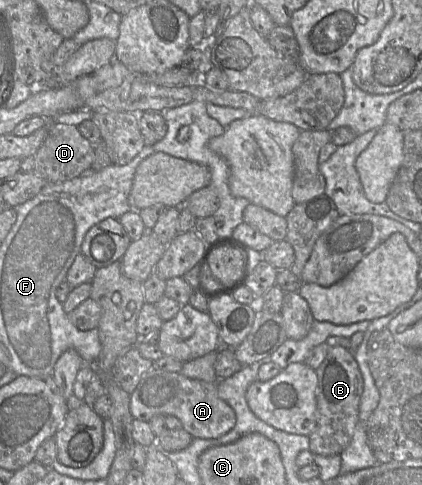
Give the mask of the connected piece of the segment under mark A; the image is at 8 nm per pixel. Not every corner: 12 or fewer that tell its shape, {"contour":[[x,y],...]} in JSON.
{"contour":[[152,368],[130,394],[135,419],[177,417],[193,438],[236,424],[217,384]]}

